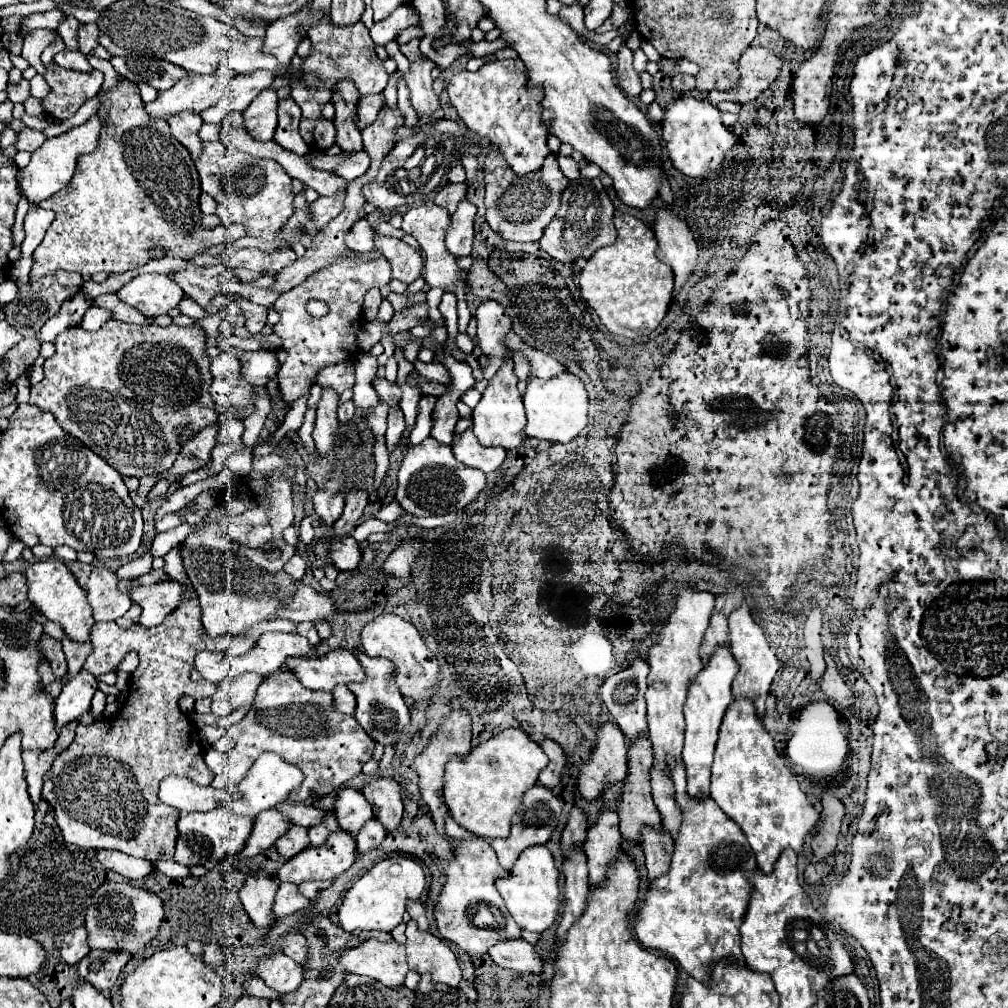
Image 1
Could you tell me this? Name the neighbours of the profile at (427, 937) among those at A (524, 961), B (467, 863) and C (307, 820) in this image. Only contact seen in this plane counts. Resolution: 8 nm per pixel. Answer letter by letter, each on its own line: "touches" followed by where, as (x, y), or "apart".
A: apart
B: touches (442, 938)
C: apart

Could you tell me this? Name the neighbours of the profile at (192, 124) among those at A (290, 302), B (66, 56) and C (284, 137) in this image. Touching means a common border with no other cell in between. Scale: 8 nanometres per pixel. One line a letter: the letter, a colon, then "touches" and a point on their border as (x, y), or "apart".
A: apart
B: apart
C: apart

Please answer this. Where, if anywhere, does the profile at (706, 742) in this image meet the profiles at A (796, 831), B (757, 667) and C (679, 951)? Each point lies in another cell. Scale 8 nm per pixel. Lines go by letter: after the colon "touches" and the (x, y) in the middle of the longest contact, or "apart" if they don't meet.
A: touches (715, 746)
B: touches (736, 672)
C: touches (686, 784)

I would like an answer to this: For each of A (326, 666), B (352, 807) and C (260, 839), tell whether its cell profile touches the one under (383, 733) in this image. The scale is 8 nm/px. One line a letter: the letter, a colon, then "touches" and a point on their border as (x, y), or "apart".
A: touches (362, 669)
B: apart
C: apart

